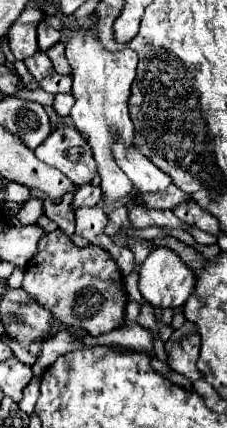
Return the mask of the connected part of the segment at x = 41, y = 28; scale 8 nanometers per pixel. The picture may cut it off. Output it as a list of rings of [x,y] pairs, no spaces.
[[[42,20],[37,27],[37,40],[40,51],[48,51],[56,43],[60,43],[60,31],[51,27],[46,20]]]

